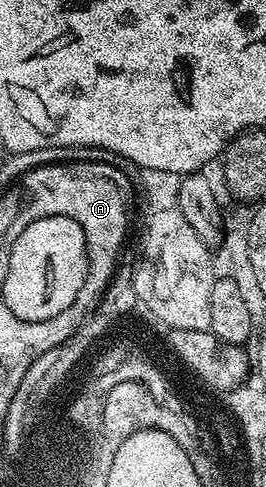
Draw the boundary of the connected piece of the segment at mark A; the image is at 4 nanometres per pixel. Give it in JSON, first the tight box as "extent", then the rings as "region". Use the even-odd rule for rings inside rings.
{"extent":[33,166,131,320],"region":[[[51,166],[51,174],[43,174],[39,180],[39,188],[35,192],[37,200],[33,200],[33,212],[37,212],[40,220],[48,216],[66,216],[79,226],[85,235],[85,252],[89,256],[89,272],[85,275],[83,286],[71,302],[69,312],[74,308],[81,308],[81,315],[77,320],[86,320],[96,310],[101,298],[105,295],[107,286],[119,269],[119,261],[115,258],[115,250],[126,247],[125,239],[129,236],[129,222],[131,212],[123,212],[121,198],[113,190],[111,184],[97,182],[97,180],[77,180],[60,172],[56,166]],[[39,188],[49,188],[49,196],[57,196],[57,200],[41,200]]]}

